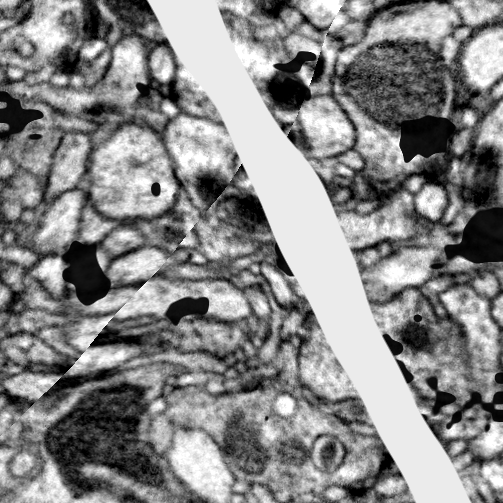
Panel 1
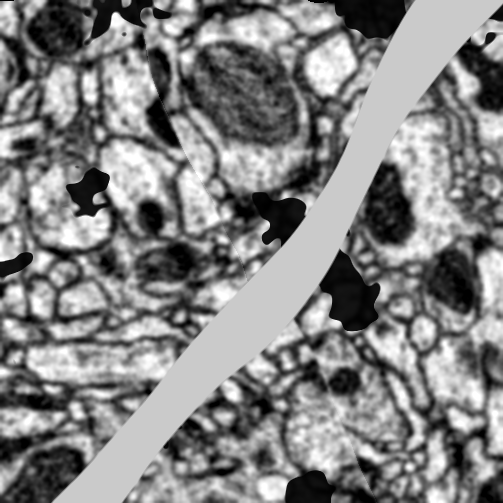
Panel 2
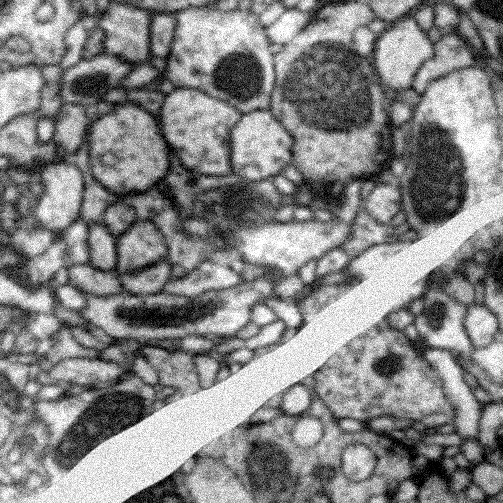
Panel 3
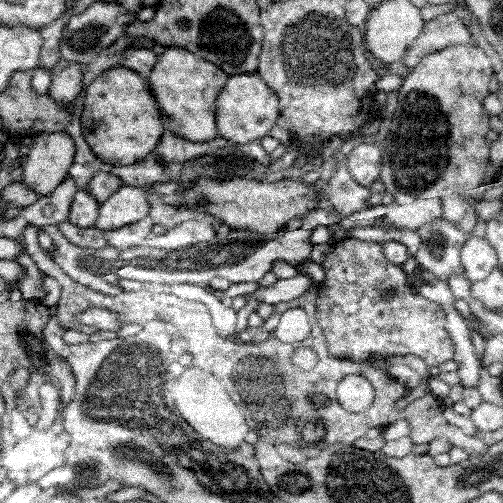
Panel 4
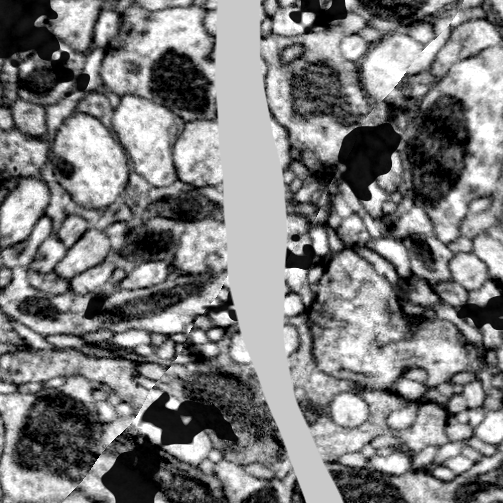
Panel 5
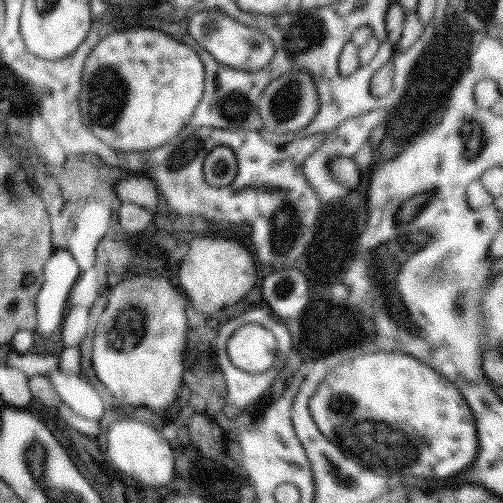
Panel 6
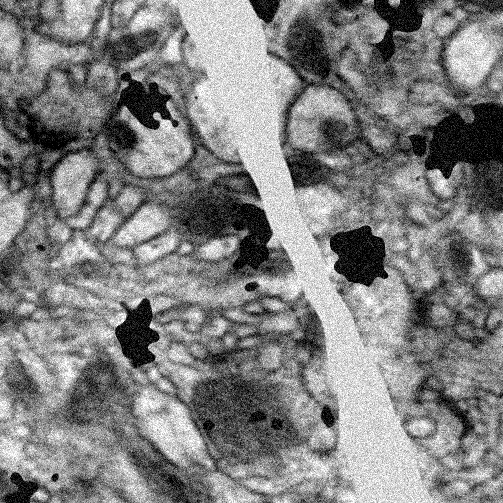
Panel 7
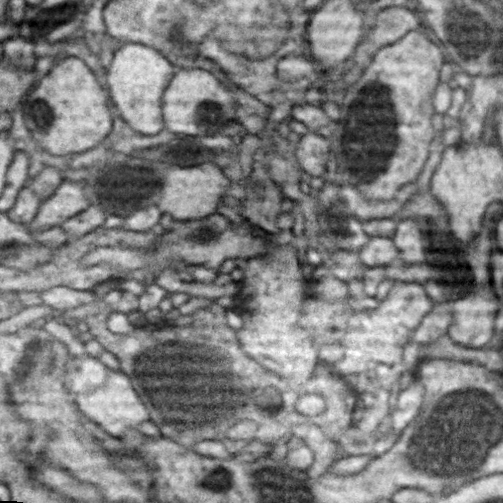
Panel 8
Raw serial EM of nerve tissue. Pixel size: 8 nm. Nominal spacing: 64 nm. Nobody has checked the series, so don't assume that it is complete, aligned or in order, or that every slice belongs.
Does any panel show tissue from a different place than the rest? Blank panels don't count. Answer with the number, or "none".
6

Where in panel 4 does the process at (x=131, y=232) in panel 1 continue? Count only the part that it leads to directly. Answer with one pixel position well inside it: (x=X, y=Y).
(x=103, y=184)

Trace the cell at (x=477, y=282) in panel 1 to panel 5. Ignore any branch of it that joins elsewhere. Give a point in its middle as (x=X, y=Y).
(x=453, y=152)

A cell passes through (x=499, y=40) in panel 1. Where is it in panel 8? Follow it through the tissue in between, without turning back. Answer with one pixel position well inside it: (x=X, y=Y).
(x=334, y=31)

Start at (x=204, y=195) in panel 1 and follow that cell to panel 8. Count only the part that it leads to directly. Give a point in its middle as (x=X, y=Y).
(x=139, y=76)

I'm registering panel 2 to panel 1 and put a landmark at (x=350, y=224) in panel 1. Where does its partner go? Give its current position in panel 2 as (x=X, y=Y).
(x=227, y=290)

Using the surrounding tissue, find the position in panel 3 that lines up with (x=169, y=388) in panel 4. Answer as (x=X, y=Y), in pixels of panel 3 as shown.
(x=180, y=478)

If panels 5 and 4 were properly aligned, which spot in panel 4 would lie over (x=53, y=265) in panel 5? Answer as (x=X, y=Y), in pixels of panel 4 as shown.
(x=88, y=222)

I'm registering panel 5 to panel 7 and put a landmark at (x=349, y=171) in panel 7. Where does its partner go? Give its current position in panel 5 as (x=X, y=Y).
(x=293, y=196)

